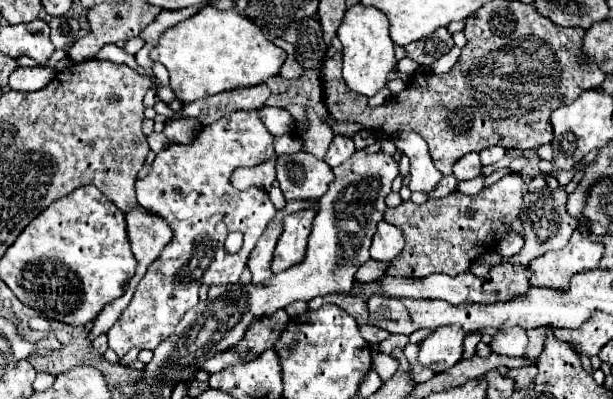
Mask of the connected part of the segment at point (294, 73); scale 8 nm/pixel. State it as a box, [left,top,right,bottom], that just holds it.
[274,38,304,78]

